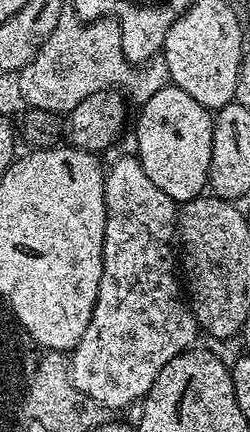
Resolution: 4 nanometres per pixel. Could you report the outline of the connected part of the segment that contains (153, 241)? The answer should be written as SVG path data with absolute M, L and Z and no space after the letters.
M136 156L121 157L113 166L108 166L105 174L103 275L91 323L87 323L87 331L83 333L83 339L79 339L74 353L83 353L83 365L74 363L74 369L99 371L99 381L125 381L131 373L131 379L139 379L137 383L151 383L151 379L155 379L159 371L175 359L175 355L198 344L199 326L188 300L183 296L179 261L175 256L175 242L179 237L178 212L178 202L163 195L163 191L147 179L147 171L143 171Z

